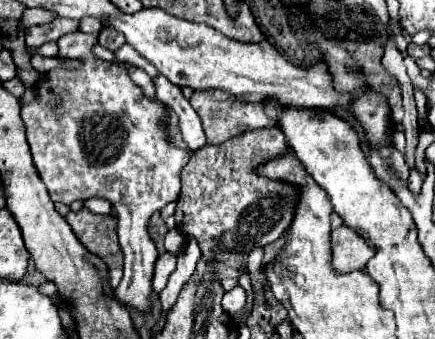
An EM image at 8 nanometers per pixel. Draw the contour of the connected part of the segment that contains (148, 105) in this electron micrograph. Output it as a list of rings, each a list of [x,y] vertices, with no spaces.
[[[72,32],[58,42],[60,60],[82,60],[78,70],[58,68],[46,72],[46,76],[36,86],[36,100],[22,106],[22,120],[26,124],[28,144],[32,148],[34,166],[38,176],[48,188],[52,202],[70,204],[74,200],[86,200],[86,196],[100,196],[110,200],[118,214],[118,238],[124,254],[124,278],[116,288],[116,300],[128,308],[146,316],[152,310],[150,294],[154,292],[154,264],[158,260],[158,250],[148,234],[148,220],[154,212],[162,210],[166,204],[176,202],[180,194],[180,170],[188,160],[188,150],[174,148],[166,136],[168,130],[160,130],[160,110],[162,104],[152,102],[142,94],[142,90],[130,80],[124,68],[96,58],[90,46],[98,42],[98,34]]]

